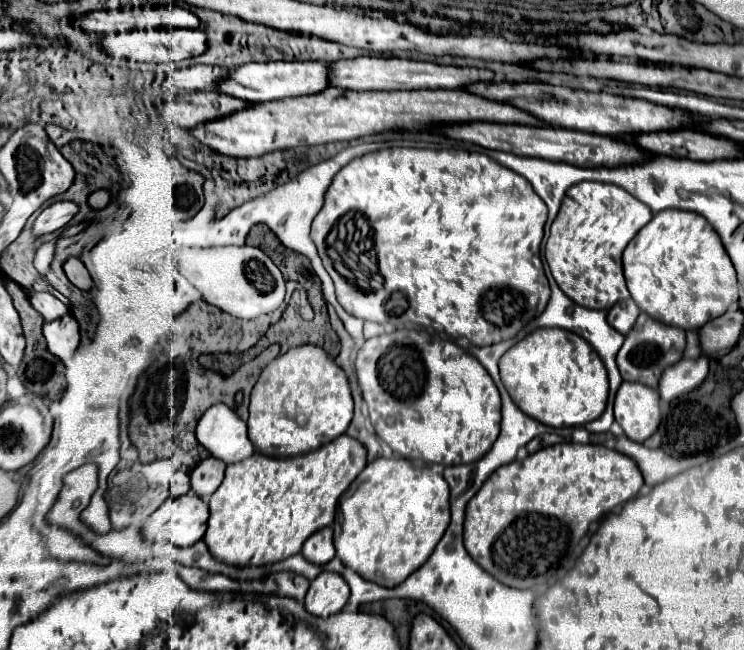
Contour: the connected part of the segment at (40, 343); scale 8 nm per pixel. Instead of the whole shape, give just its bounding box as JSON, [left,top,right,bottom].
[5,278,67,400]

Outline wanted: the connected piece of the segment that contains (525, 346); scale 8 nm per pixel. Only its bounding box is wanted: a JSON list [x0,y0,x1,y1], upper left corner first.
[499,328,607,426]

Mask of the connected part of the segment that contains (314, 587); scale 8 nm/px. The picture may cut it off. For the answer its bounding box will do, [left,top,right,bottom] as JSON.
[305,570,349,616]

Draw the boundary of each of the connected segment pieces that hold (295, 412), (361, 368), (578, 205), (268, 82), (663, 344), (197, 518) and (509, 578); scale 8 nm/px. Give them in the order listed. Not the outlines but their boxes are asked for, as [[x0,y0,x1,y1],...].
[[249,344,353,456],[355,332,501,466],[545,182,651,310],[219,62,331,102],[617,312,685,388],[143,492,207,548],[465,444,643,588]]

